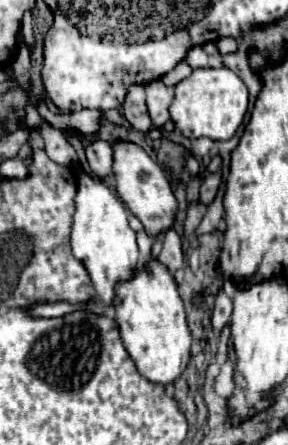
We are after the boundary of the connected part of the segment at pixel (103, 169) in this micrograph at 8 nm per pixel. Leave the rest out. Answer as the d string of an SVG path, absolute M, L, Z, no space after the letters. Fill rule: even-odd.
M96 140L86 146L86 160L90 164L90 170L98 178L106 178L112 174L112 164L114 164L114 150L110 142Z

